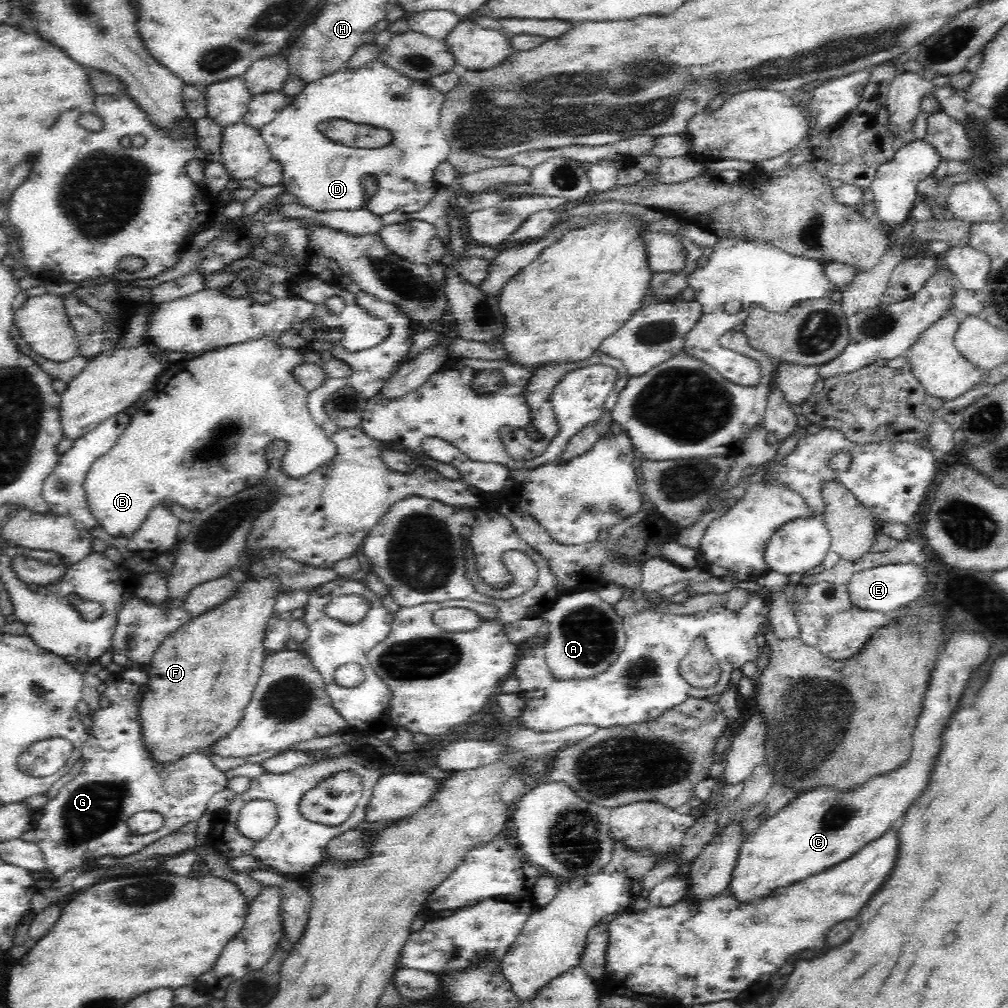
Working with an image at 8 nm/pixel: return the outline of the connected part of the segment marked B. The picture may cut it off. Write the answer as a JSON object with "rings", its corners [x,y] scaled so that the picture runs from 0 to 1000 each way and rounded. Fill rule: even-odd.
{"rings":[[[264,337],[232,341],[232,343],[216,345],[215,347],[216,349],[212,349],[212,347],[203,349],[200,353],[192,355],[192,357],[188,356],[167,360],[167,364],[162,367],[162,370],[156,377],[155,383],[152,385],[153,393],[147,396],[143,403],[136,405],[134,411],[130,411],[129,421],[123,427],[123,431],[117,435],[115,442],[109,448],[105,448],[103,452],[99,452],[87,465],[82,478],[84,498],[87,499],[88,507],[96,516],[96,519],[109,532],[131,532],[139,524],[150,504],[157,499],[155,496],[159,496],[159,499],[165,499],[168,502],[172,500],[183,502],[185,505],[196,509],[210,502],[213,498],[226,494],[238,486],[242,486],[246,480],[252,480],[263,469],[265,457],[262,449],[265,442],[269,438],[272,438],[272,437],[281,437],[283,439],[284,446],[279,456],[279,467],[286,474],[300,474],[300,472],[312,468],[313,464],[327,459],[329,454],[332,454],[333,450],[335,450],[333,439],[329,438],[328,434],[323,433],[319,426],[317,426],[317,421],[307,410],[307,405],[305,404],[305,391],[307,389],[302,383],[296,381],[294,376],[289,372],[289,365],[304,360],[302,358],[302,351],[300,351],[303,347],[300,347],[300,345],[280,346],[272,338]]]}

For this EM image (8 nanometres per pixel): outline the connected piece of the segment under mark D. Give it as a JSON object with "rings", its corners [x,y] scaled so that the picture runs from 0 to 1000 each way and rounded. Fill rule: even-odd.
{"rings":[[[371,60],[353,70],[338,69],[321,75],[310,82],[305,82],[298,93],[293,95],[289,104],[280,108],[270,121],[260,125],[259,134],[268,146],[270,159],[280,162],[280,182],[286,184],[284,192],[296,197],[296,202],[308,206],[313,210],[325,208],[365,208],[376,213],[392,209],[411,211],[423,205],[435,190],[437,186],[429,175],[429,170],[435,162],[440,161],[447,150],[447,143],[442,139],[437,128],[437,112],[440,103],[441,93],[433,90],[424,81],[405,78],[395,71],[385,68],[385,65]],[[334,117],[359,121],[385,129],[390,136],[387,144],[379,147],[353,147],[343,143],[333,142],[325,138],[321,131],[317,131],[317,121]],[[363,171],[377,171],[365,173],[373,178],[373,192],[365,194],[359,177]]]}

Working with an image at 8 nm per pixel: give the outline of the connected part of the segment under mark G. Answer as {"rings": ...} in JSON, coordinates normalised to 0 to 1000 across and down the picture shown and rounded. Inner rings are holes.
{"rings":[[[120,663],[112,668],[100,683],[103,698],[90,708],[87,715],[88,731],[81,740],[83,754],[79,766],[63,778],[58,788],[48,796],[43,810],[35,816],[34,835],[46,851],[46,863],[54,870],[59,870],[75,859],[90,858],[99,849],[115,851],[131,849],[143,843],[158,831],[176,825],[188,815],[195,813],[204,808],[208,792],[225,781],[223,766],[214,762],[208,751],[200,746],[183,747],[172,755],[159,757],[153,753],[151,743],[143,735],[139,703],[135,699],[135,688],[139,682],[147,679],[147,667],[141,663]],[[155,805],[164,810],[164,817],[156,825],[135,828],[127,822],[127,812],[134,806]]]}

